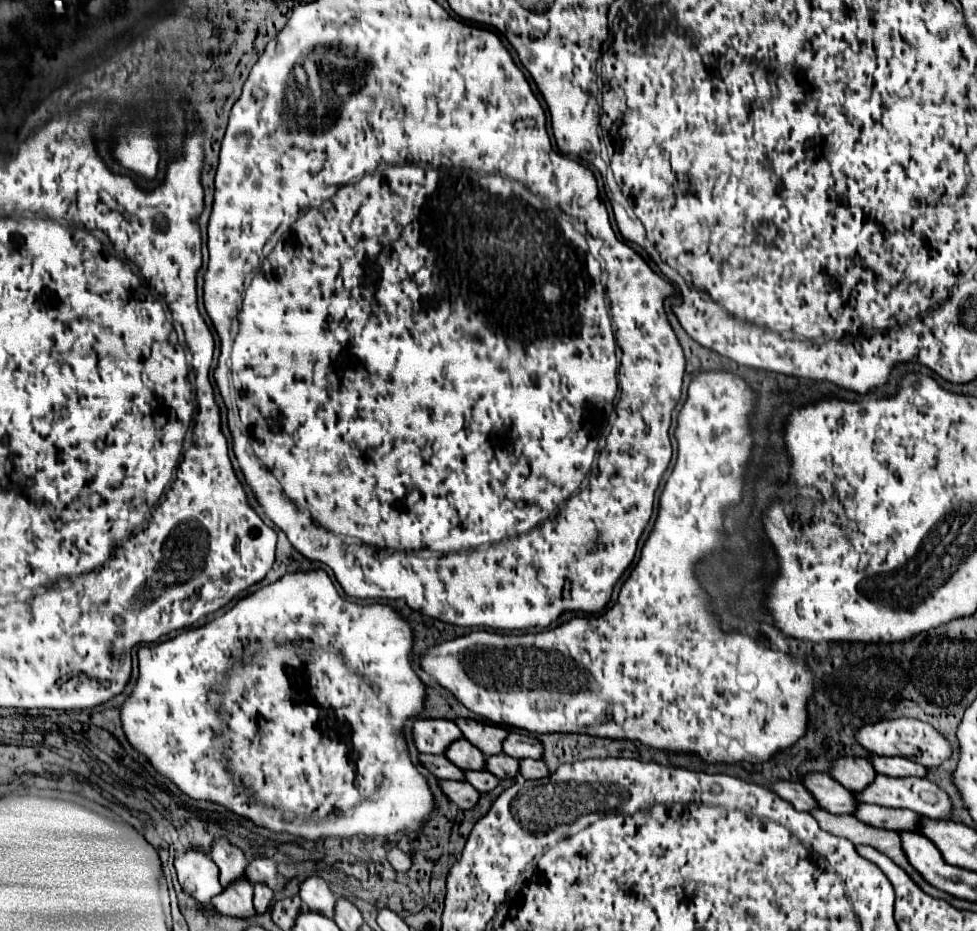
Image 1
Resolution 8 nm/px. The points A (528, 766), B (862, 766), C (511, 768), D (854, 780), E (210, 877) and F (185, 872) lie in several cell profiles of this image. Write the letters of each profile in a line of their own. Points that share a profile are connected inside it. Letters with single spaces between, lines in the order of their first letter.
A
B D
C
E F

